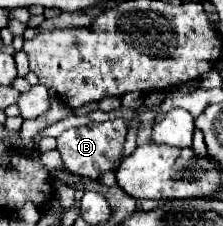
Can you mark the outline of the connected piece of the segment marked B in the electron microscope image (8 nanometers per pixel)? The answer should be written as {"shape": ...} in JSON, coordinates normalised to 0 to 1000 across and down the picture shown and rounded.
{"shape":[[[516,518],[507,535],[471,544],[408,535],[390,553],[283,580],[256,606],[256,668],[274,677],[300,757],[408,801],[444,801],[453,774],[471,774],[480,757],[525,757],[534,721],[552,712],[561,597],[570,597],[570,535],[552,518]]]}

